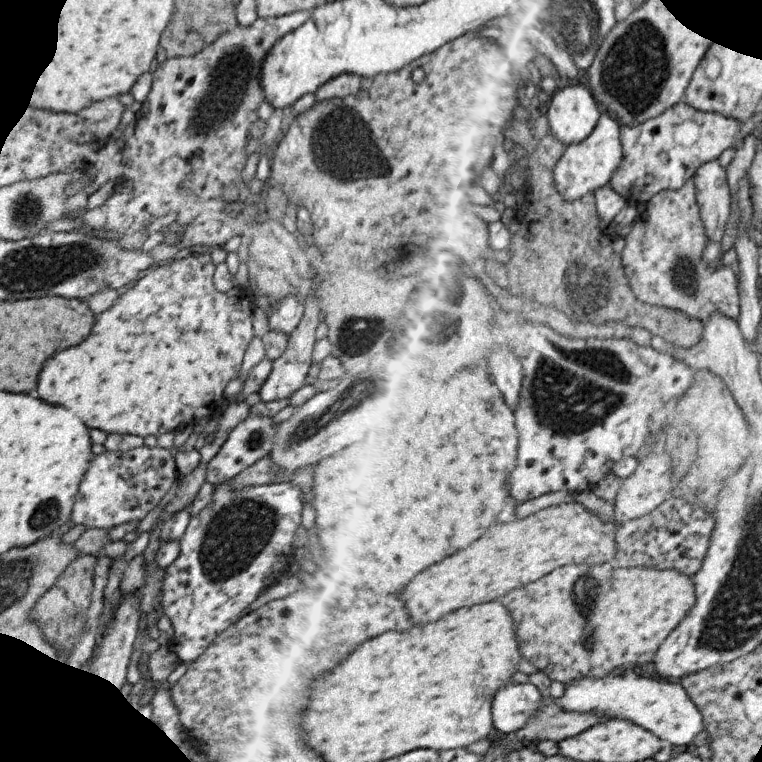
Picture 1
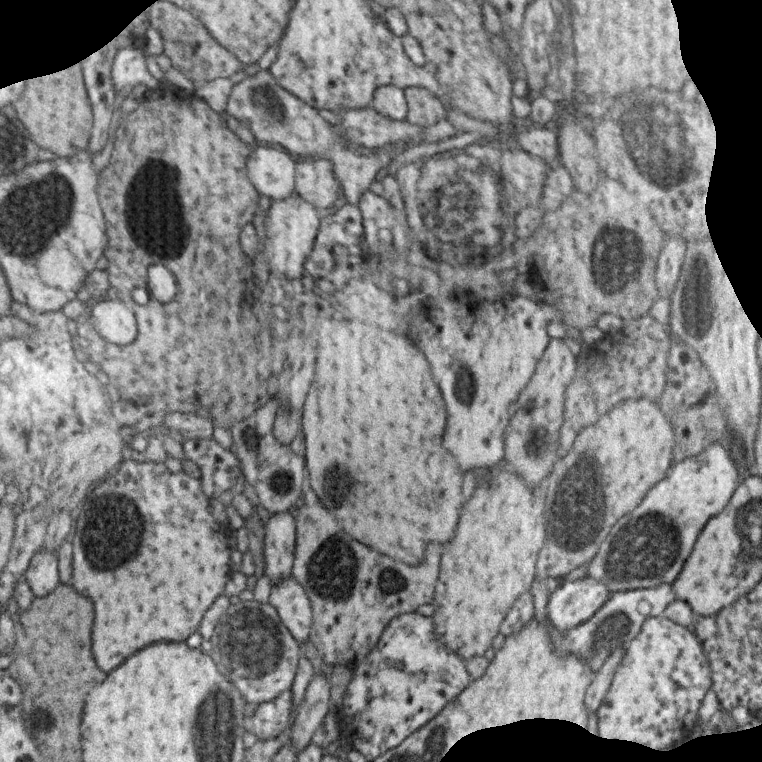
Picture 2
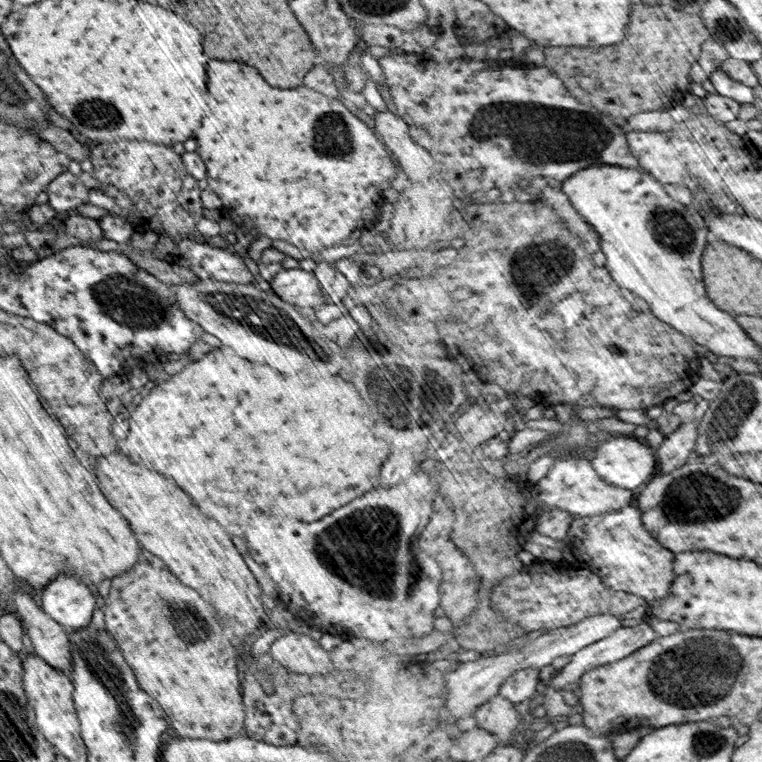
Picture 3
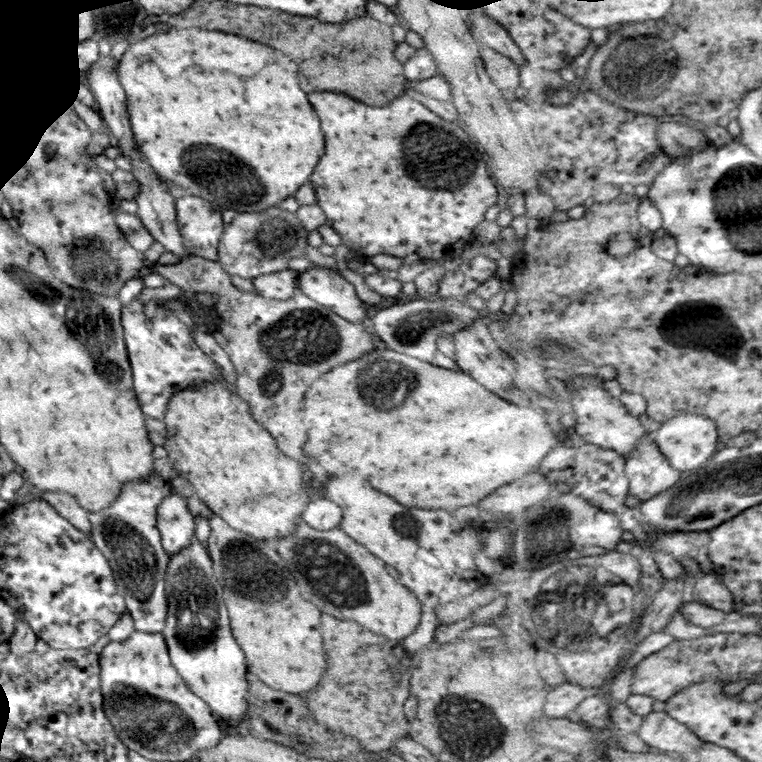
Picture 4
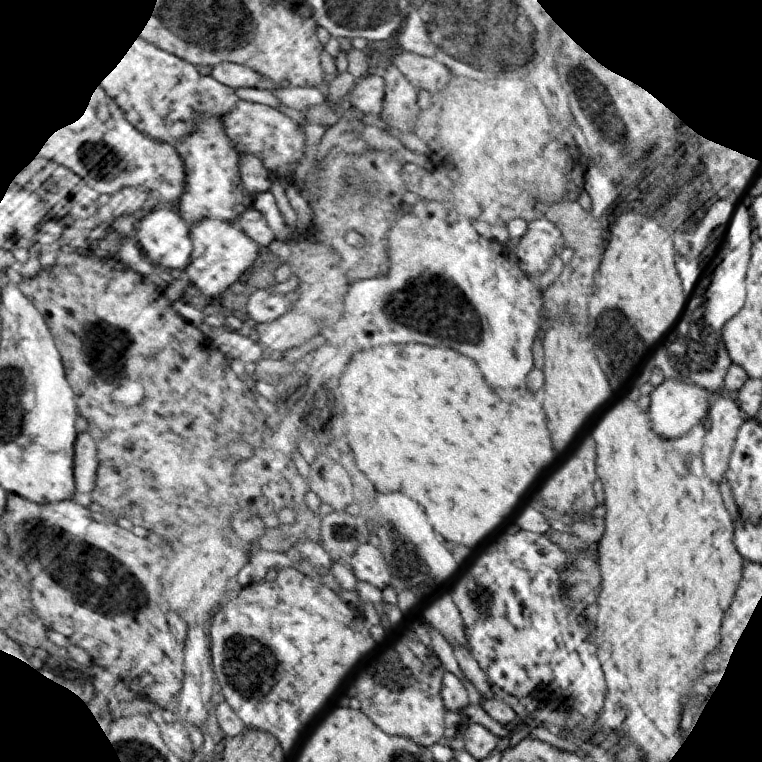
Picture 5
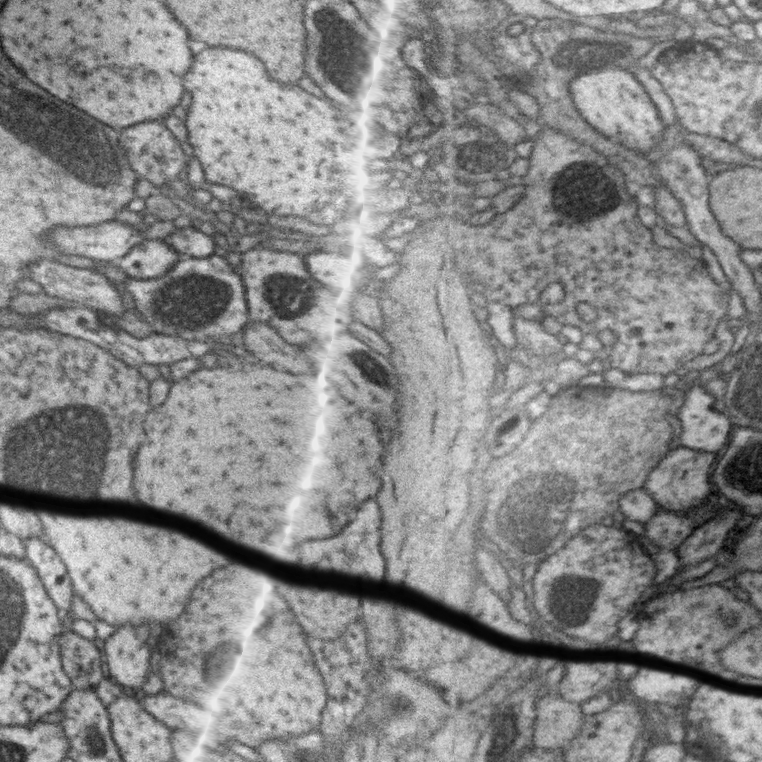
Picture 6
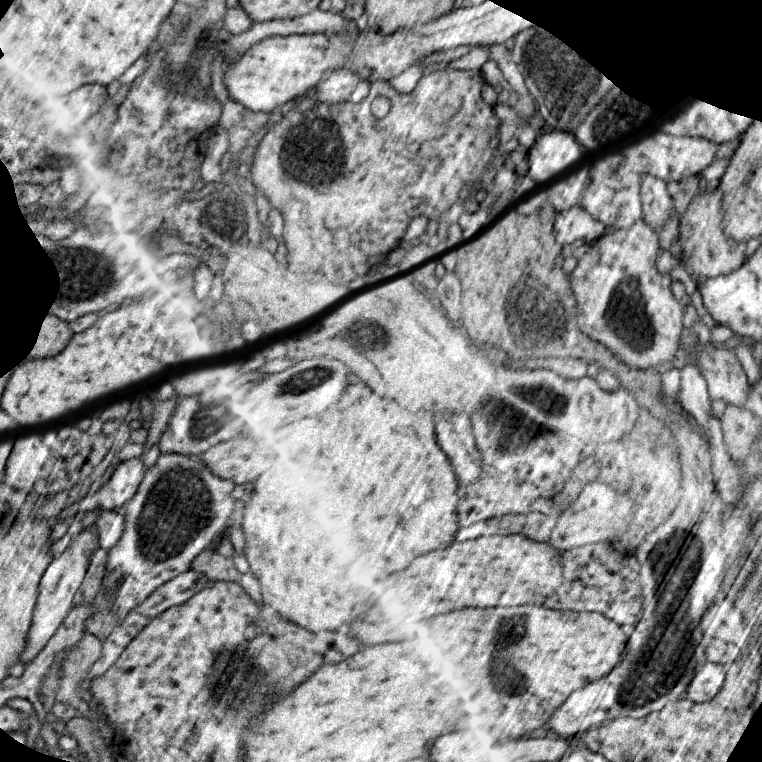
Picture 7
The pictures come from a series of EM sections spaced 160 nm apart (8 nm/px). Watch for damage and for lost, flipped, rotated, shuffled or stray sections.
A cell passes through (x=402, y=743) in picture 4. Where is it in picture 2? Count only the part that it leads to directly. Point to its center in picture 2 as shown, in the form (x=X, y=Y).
(x=670, y=267)

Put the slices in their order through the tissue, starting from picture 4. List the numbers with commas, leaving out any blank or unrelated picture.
4, 2, 5, 3, 1, 7, 6

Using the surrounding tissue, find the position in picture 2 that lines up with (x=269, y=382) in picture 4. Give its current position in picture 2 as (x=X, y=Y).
(x=387, y=587)

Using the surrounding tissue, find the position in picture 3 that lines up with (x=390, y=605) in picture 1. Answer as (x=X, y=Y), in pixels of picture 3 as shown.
(x=115, y=466)

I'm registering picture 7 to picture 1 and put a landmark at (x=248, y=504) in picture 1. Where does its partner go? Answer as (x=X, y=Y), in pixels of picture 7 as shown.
(x=186, y=496)

